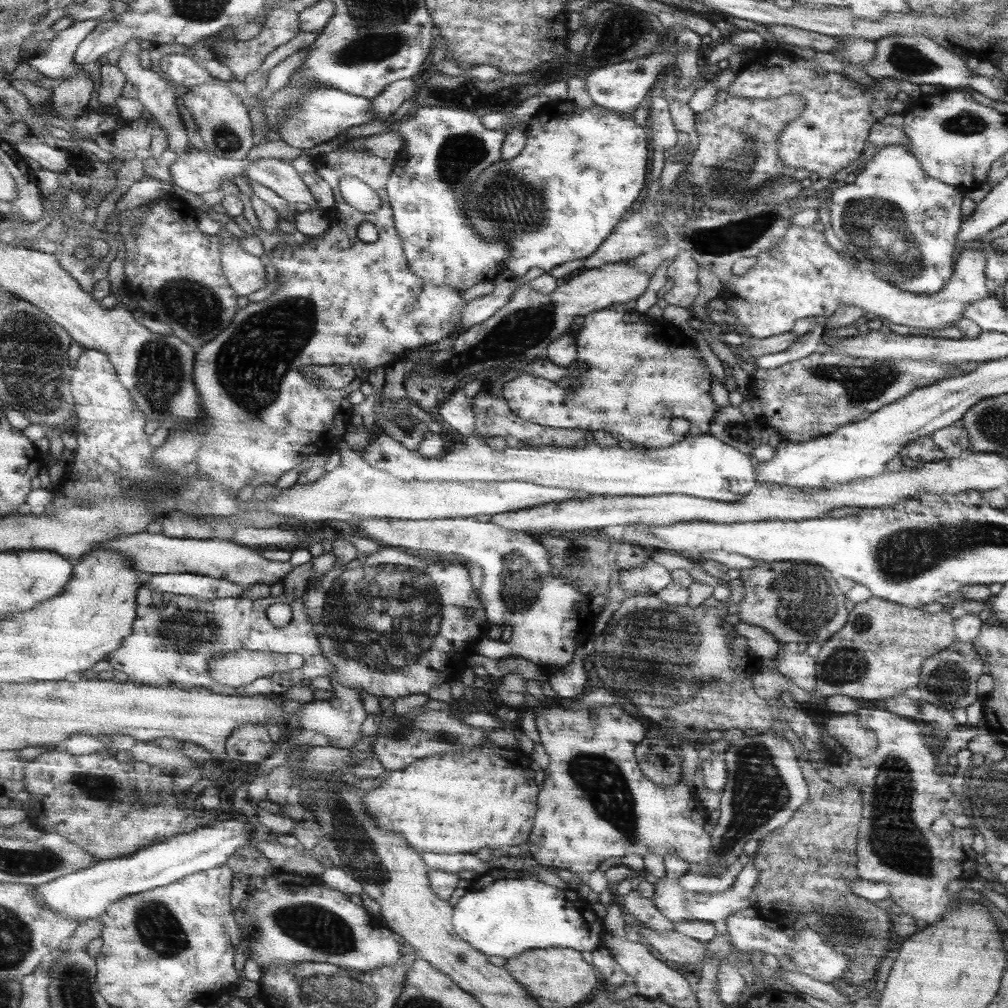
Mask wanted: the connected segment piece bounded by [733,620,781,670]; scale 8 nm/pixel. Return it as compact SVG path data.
M734 620L733 626L741 636L749 639L752 651L762 658L763 667L774 670L773 659L781 649L781 644L773 634L760 626L749 625L738 620Z

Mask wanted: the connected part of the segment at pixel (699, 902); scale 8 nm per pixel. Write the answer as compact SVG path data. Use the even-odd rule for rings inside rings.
M675 853L666 854L664 857L668 875L661 879L658 884L655 884L656 896L654 896L653 902L674 923L699 920L701 922L719 925L722 920L727 920L732 914L754 906L754 902L750 899L750 894L752 894L752 890L754 890L758 881L759 869L751 860L740 871L730 891L711 894L708 892L689 892L688 890L683 890L678 880L679 877L688 873L690 864L687 860Z

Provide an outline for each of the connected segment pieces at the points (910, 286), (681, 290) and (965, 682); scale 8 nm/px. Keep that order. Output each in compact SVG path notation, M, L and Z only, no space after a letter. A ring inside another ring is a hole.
M890 144L878 148L871 160L863 165L852 183L833 189L829 207L829 224L835 236L858 261L863 270L875 277L913 294L935 294L953 273L953 252L956 234L963 216L960 202L964 190L929 178L917 159L905 148Z
M681 251L673 258L666 269L666 277L673 280L673 286L663 295L667 304L691 309L693 300L699 294L697 270L699 270L699 264L691 253Z
M954 640L954 642L948 647L936 652L934 655L931 655L929 658L927 658L927 660L921 663L918 683L916 684L915 688L917 688L920 692L919 700L928 702L933 706L941 707L942 709L945 709L951 713L953 709L965 708L980 698L975 690L976 681L984 672L985 664L979 659L979 655L977 655L974 646L971 643L959 643L955 642Z

